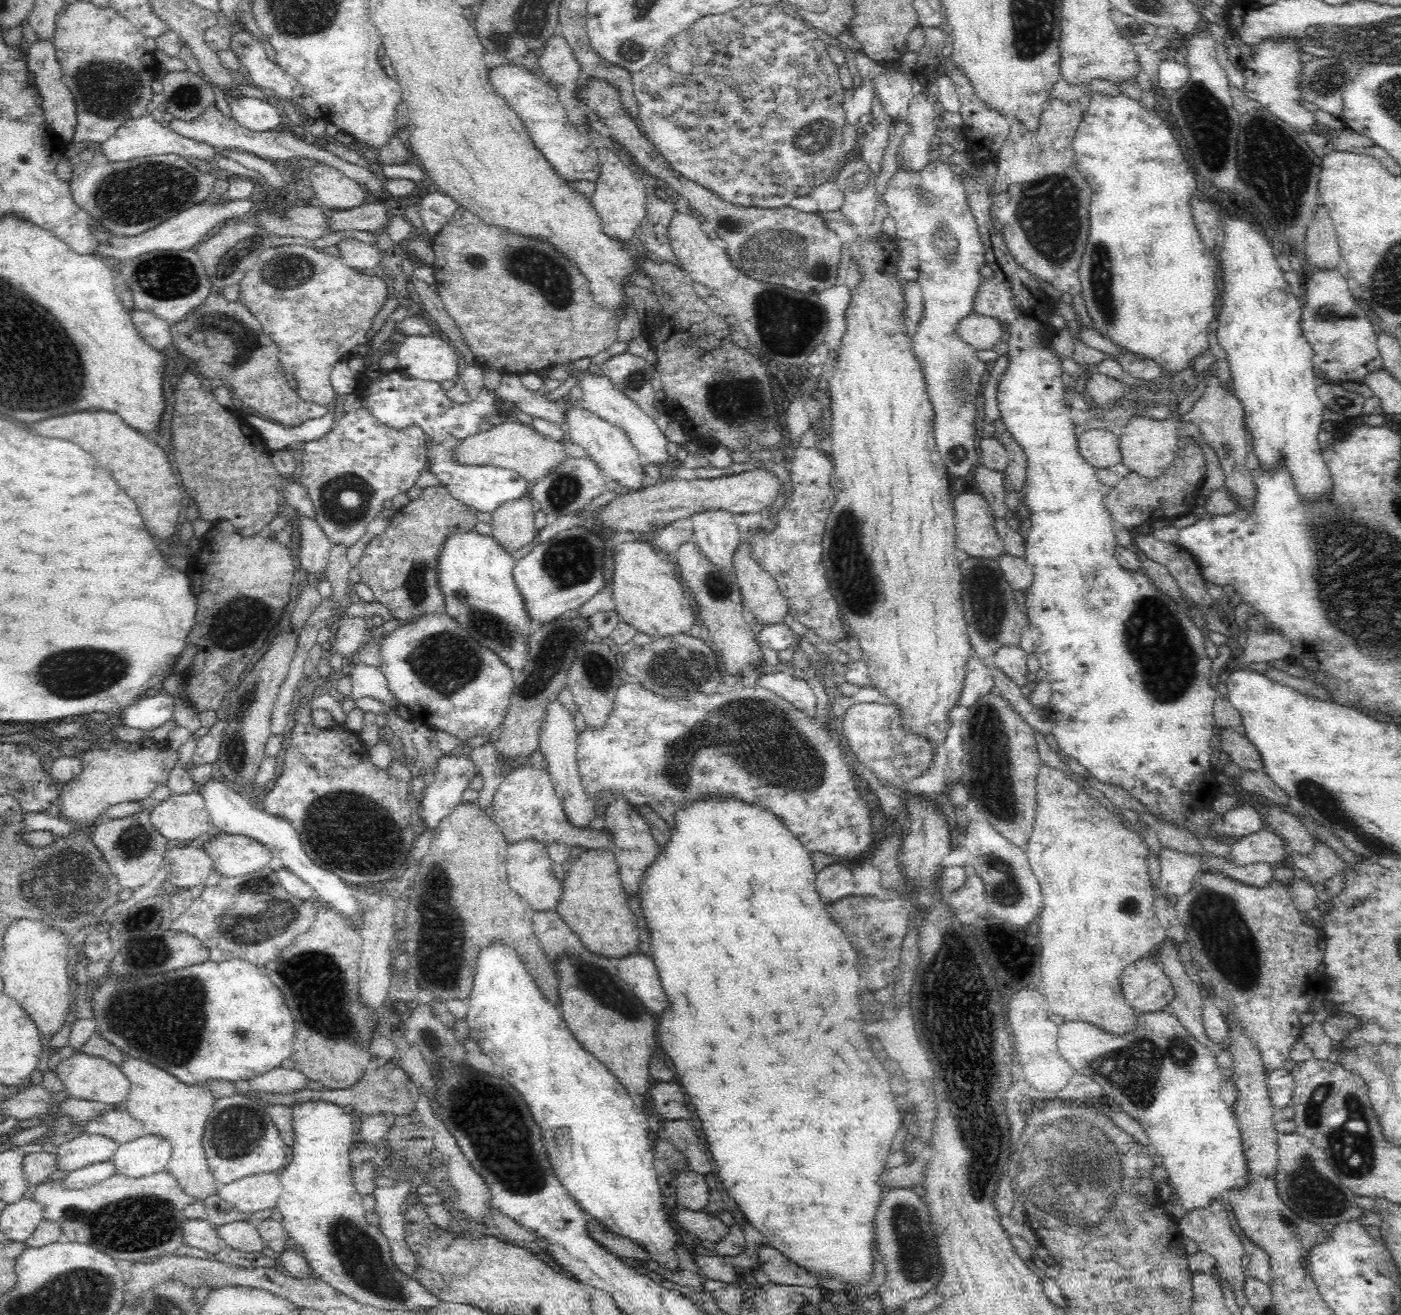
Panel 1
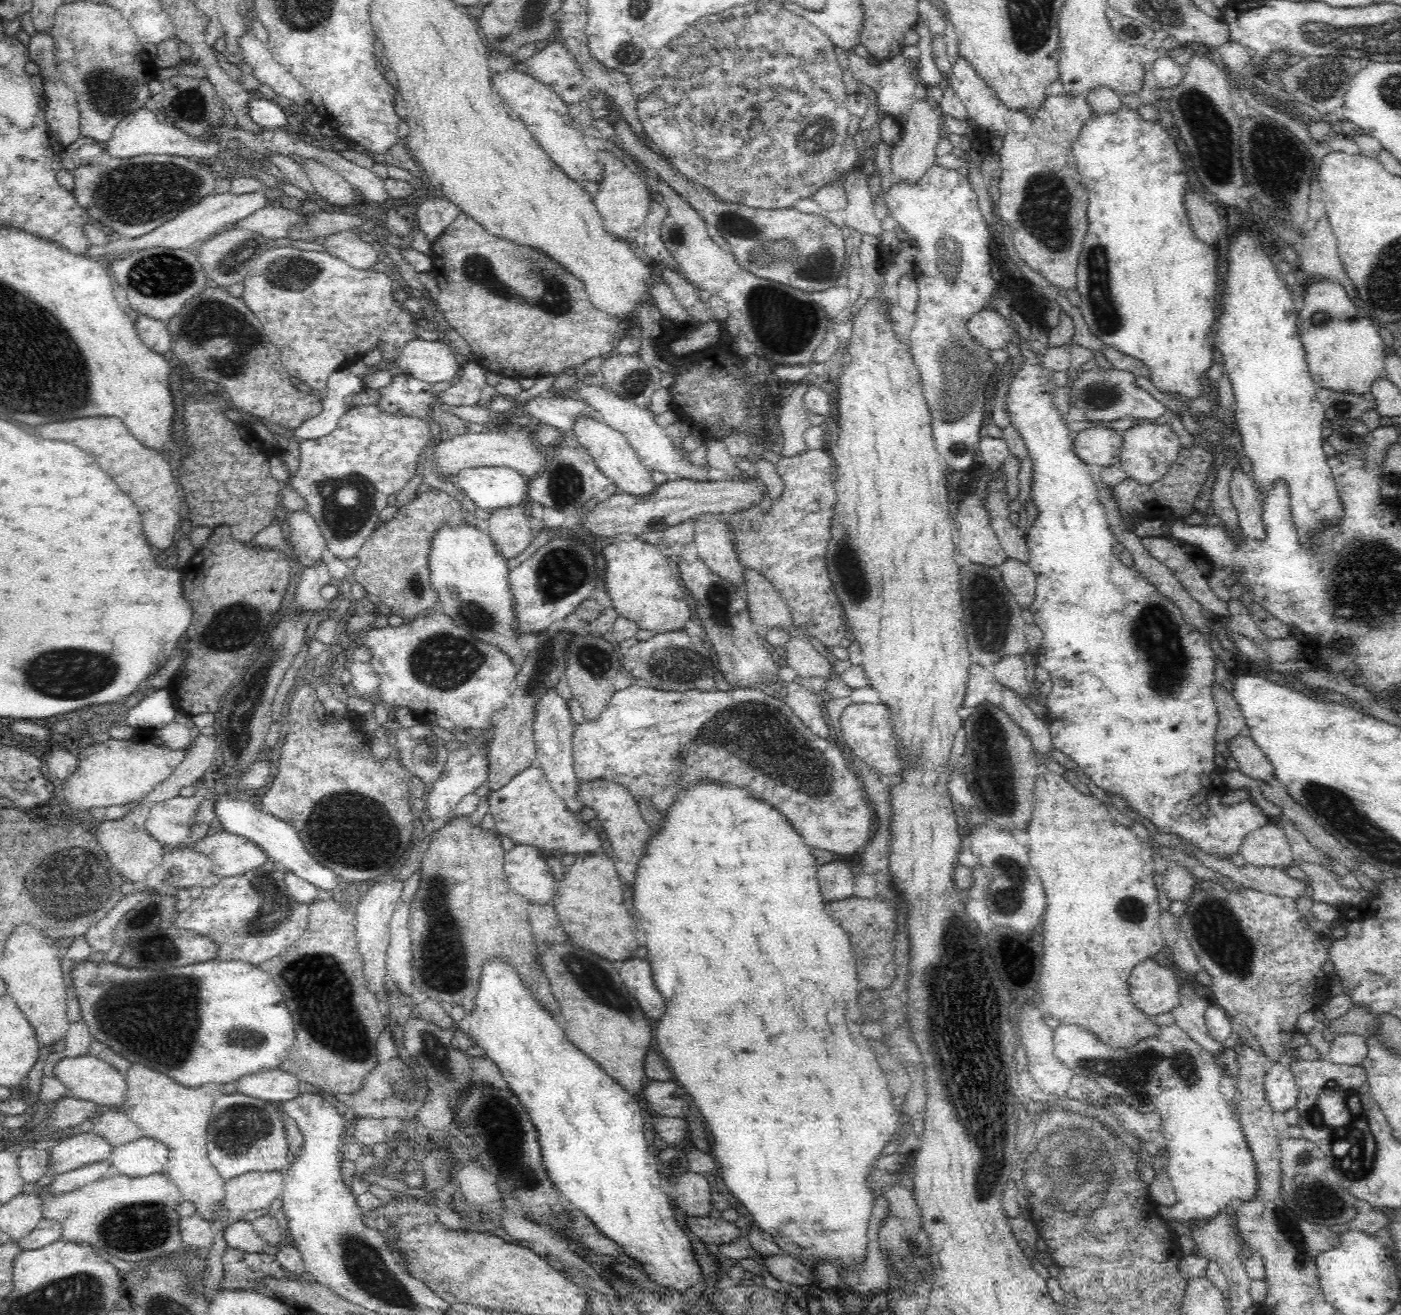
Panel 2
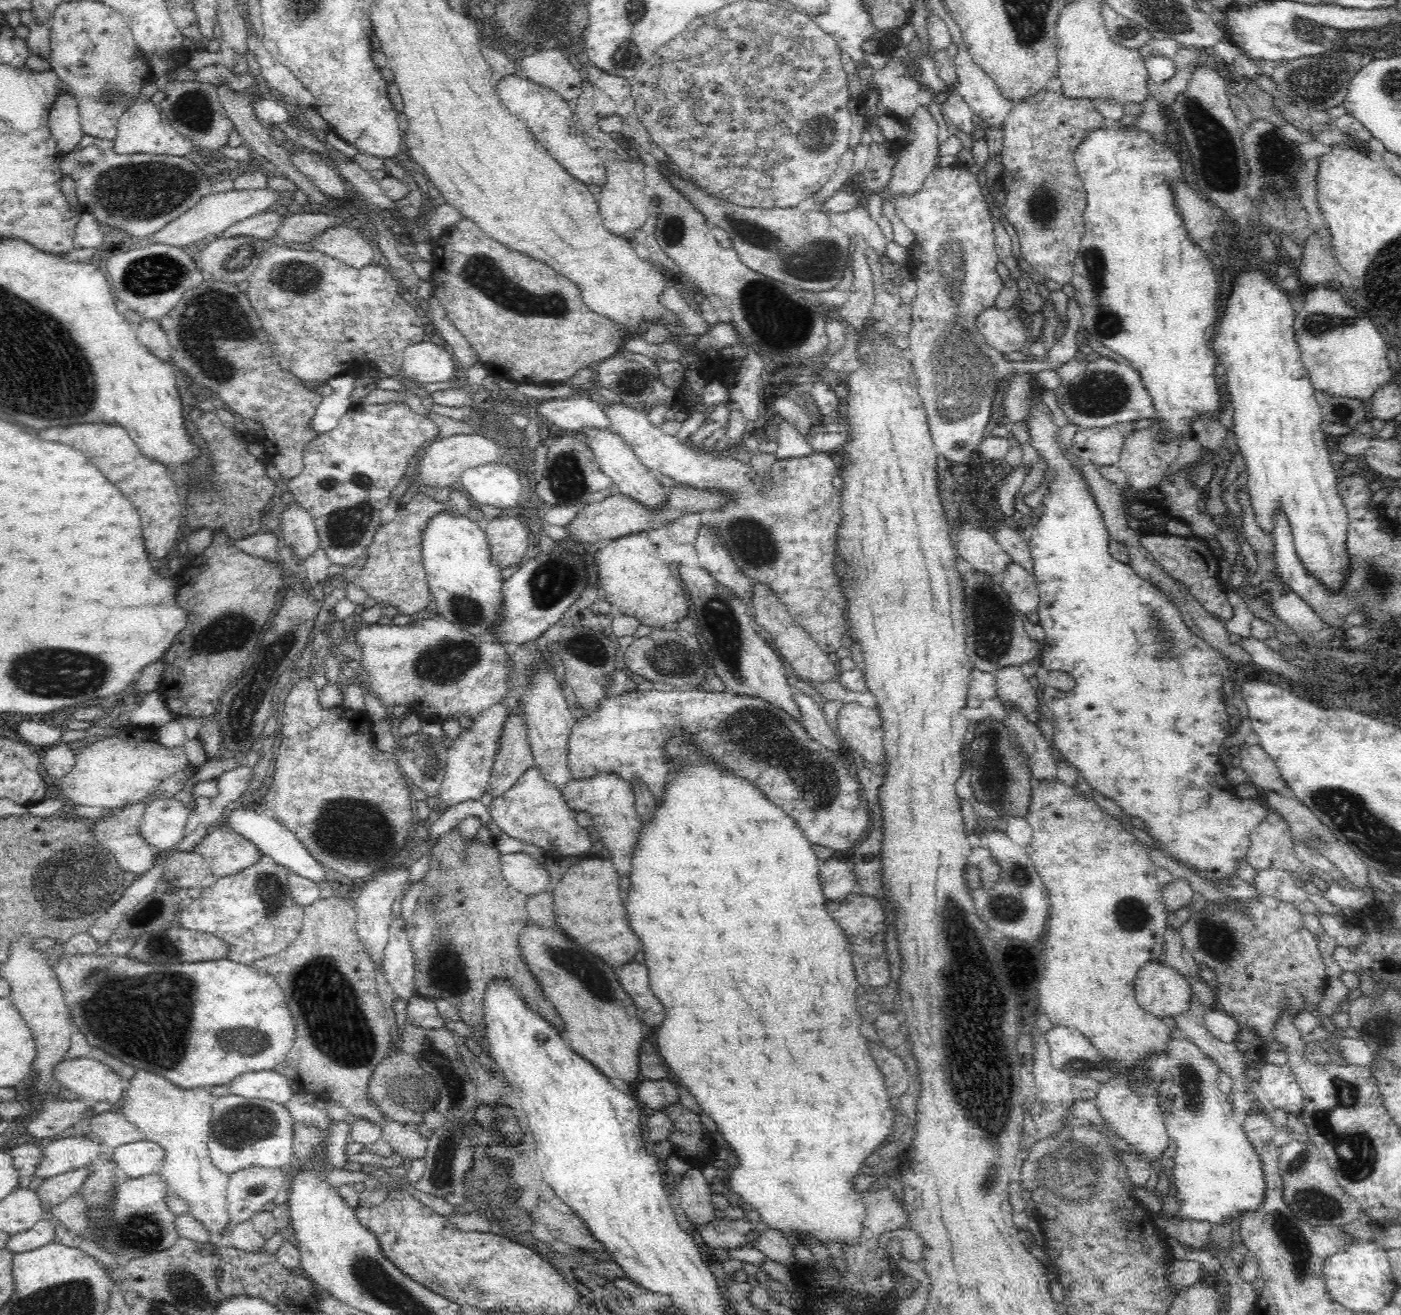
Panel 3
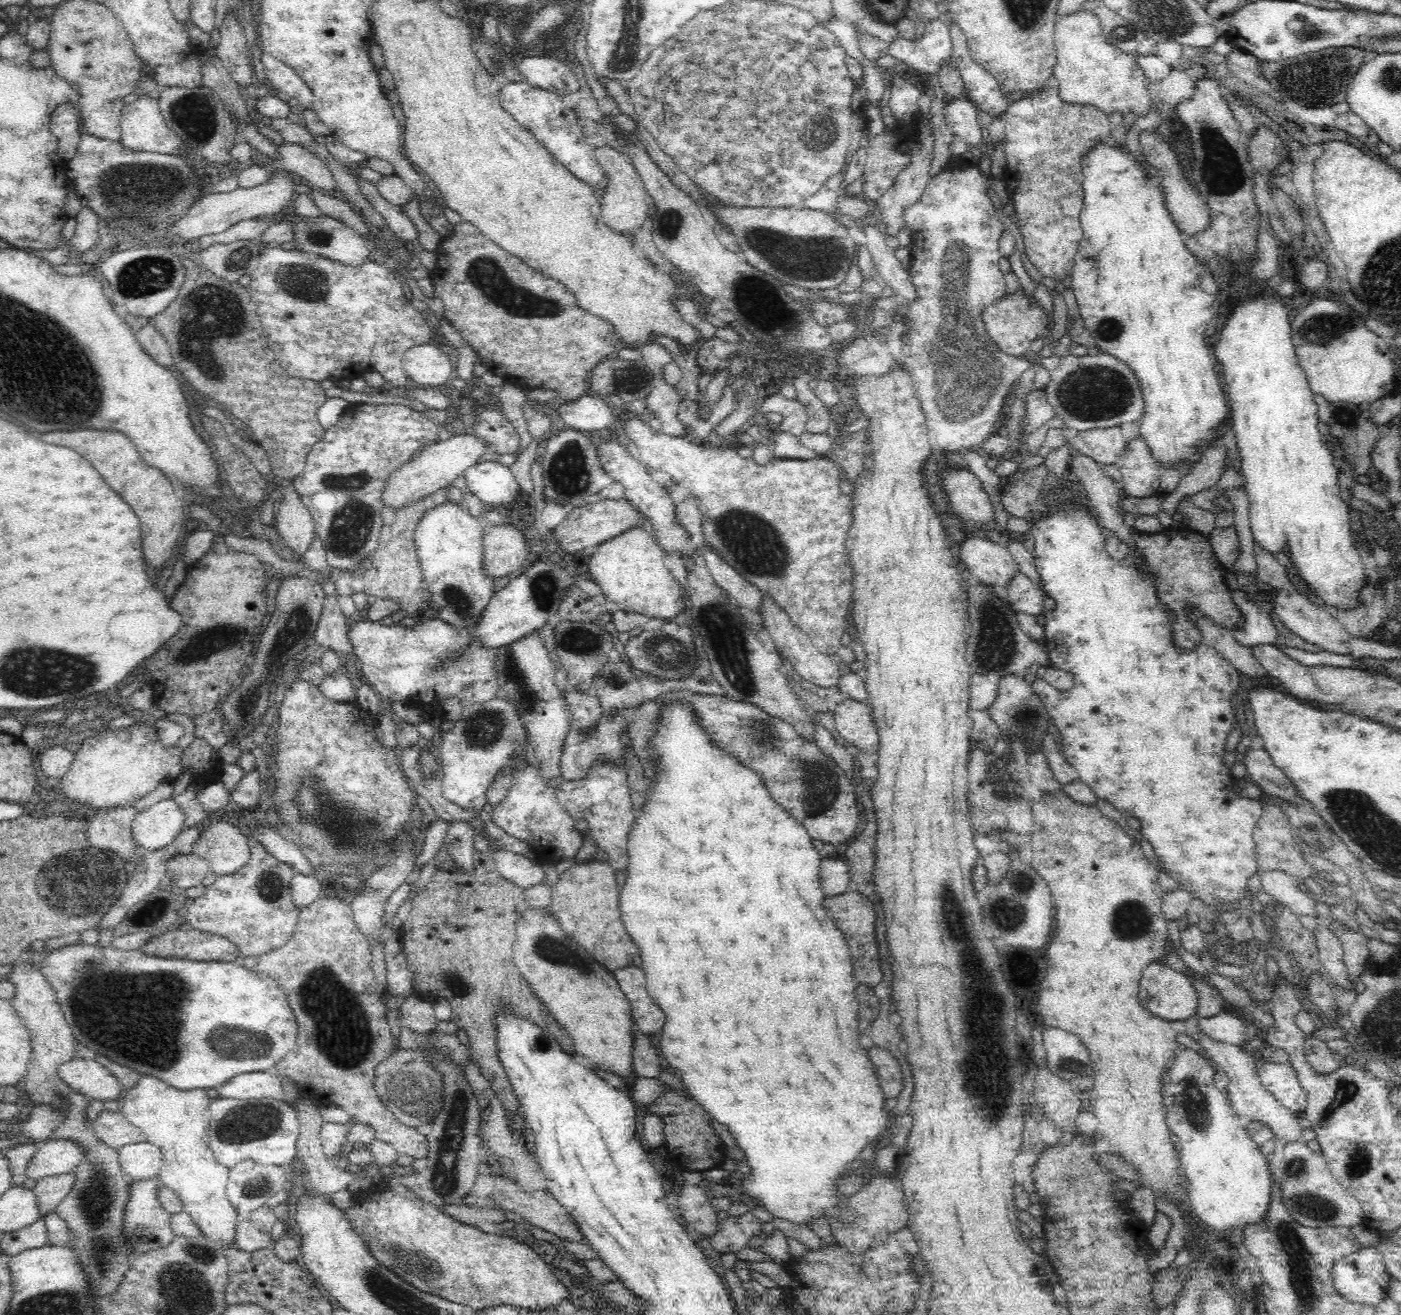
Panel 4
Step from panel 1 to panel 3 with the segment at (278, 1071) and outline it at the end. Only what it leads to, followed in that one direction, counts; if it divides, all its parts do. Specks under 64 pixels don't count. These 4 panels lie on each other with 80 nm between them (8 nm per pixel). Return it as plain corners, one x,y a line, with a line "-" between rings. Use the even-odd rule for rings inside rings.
274,1069
247,1072
237,1076
230,1084
230,1094
252,1099
266,1099
285,1105
296,1093
290,1086
289,1078

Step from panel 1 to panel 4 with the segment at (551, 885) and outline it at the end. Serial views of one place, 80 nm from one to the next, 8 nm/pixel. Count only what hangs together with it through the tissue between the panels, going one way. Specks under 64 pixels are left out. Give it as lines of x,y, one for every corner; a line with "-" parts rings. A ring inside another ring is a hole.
500,849
492,850
492,853
500,876
520,890
525,891
537,884
544,884
546,874
536,861
523,854
514,854

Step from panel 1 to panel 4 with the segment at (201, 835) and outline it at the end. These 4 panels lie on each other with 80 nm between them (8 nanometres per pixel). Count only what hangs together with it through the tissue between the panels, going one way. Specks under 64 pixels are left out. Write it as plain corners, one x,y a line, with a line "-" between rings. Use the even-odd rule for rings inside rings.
173,799
160,800
135,816
134,841
144,851
164,849
183,832
185,820
182,809

